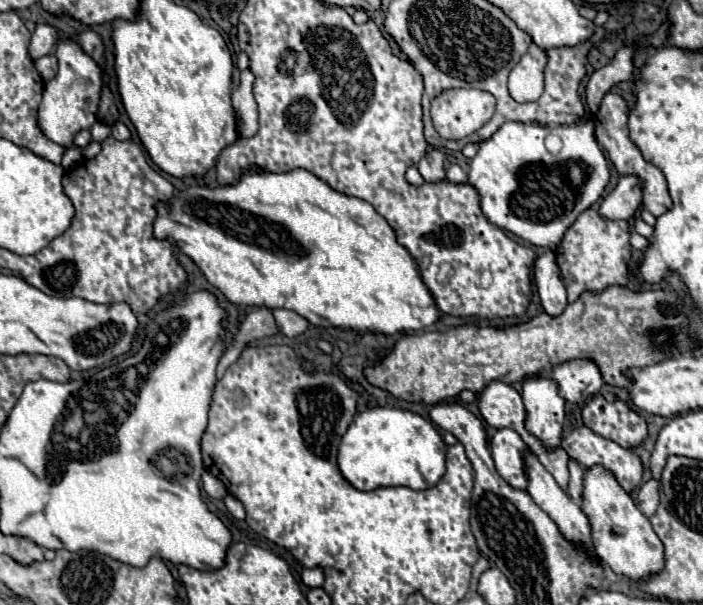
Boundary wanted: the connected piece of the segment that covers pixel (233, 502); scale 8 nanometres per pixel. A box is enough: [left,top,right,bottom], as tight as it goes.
[224,494,244,520]

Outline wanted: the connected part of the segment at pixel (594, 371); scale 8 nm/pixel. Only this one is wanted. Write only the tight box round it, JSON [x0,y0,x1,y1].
[550,360,602,402]

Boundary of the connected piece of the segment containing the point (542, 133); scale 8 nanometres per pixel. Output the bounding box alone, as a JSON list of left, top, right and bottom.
[468,120,608,250]

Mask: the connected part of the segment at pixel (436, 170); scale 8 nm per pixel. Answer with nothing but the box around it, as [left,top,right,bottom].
[418,150,444,182]

